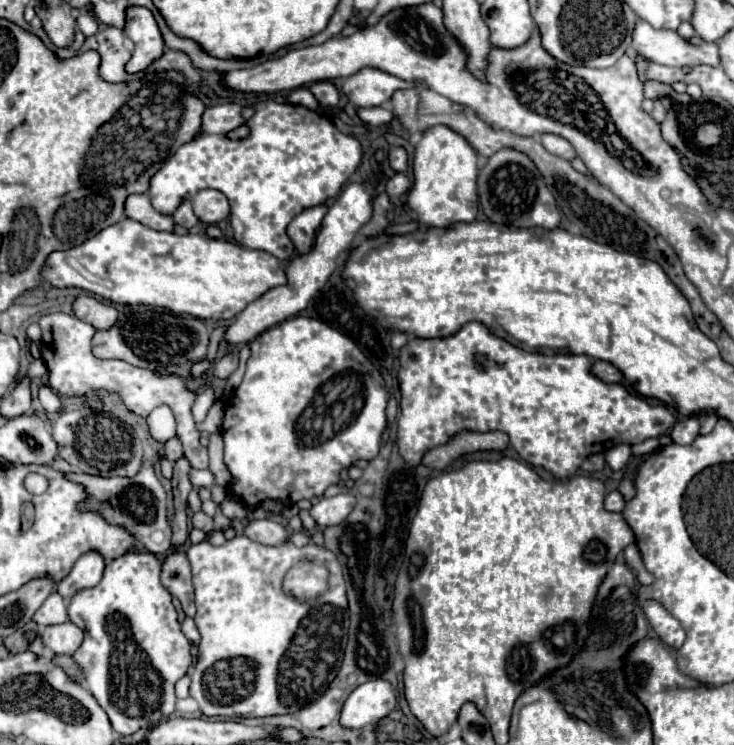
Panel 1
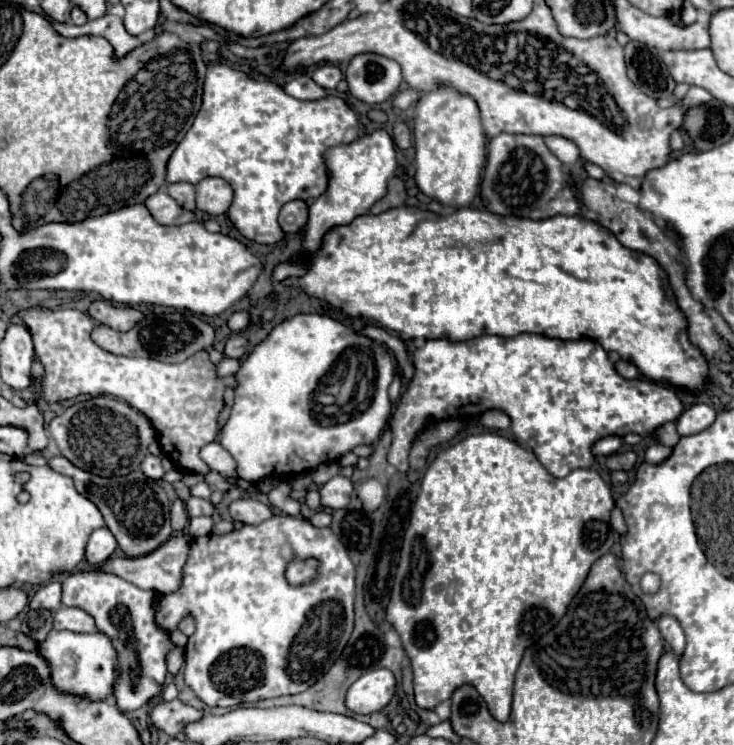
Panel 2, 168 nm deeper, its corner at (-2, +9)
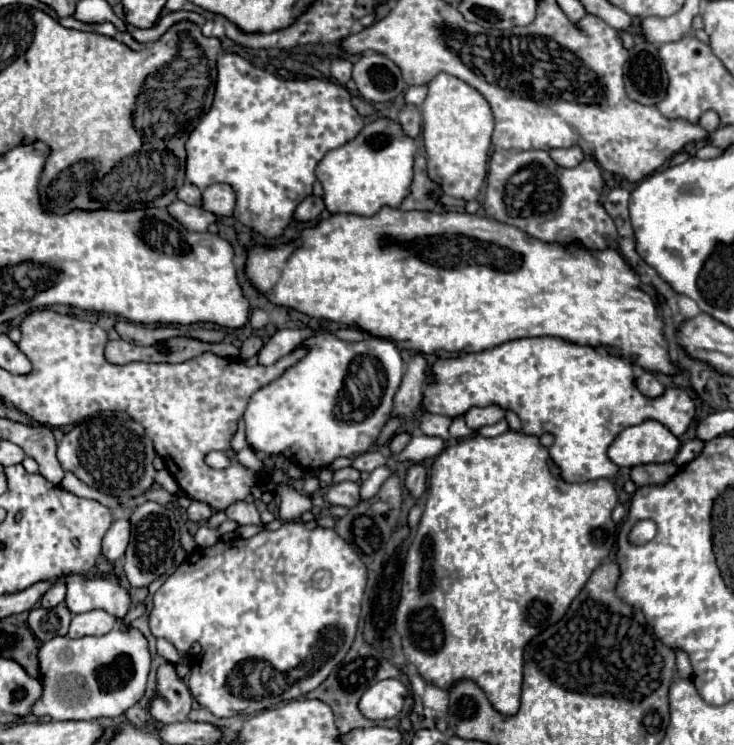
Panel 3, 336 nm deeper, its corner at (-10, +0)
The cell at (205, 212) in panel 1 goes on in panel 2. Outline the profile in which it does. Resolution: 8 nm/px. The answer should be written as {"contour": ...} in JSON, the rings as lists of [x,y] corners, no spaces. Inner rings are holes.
{"contour":[[[206,177],[196,185],[196,207],[208,215],[226,213],[232,199],[232,187],[220,177]]]}

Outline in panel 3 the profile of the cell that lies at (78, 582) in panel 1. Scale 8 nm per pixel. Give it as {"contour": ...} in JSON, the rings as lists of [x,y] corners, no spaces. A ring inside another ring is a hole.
{"contour":[[[118,518],[112,522],[110,530],[106,532],[104,536],[104,542],[102,542],[102,554],[116,562],[124,556],[126,552],[126,546],[128,546],[128,540],[130,540],[130,520],[128,518]]]}

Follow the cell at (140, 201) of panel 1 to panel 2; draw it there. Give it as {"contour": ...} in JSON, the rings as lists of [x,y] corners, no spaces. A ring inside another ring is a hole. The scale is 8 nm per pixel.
{"contour":[[[158,191],[144,201],[144,207],[160,225],[182,225],[194,219],[194,213],[182,209],[166,191]]]}

